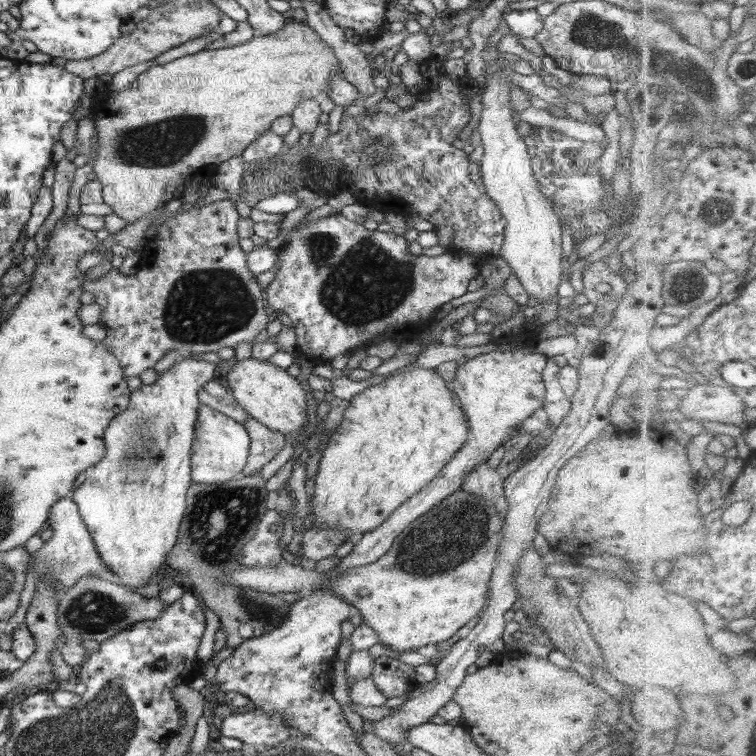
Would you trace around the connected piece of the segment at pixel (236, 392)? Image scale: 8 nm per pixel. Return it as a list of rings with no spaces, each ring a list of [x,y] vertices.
[[[247,358],[234,360],[233,368],[226,377],[228,388],[250,417],[264,426],[282,433],[284,437],[297,433],[306,424],[309,404],[308,396],[299,384],[294,370],[278,369],[270,361]]]

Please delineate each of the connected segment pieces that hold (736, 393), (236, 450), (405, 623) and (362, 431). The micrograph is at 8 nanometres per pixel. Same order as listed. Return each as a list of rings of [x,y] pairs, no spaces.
[[[700,384],[690,392],[690,396],[682,402],[682,412],[686,412],[690,418],[738,424],[743,427],[747,423],[747,402],[743,392],[732,385],[705,385]]]
[[[199,406],[192,442],[191,482],[196,484],[222,484],[242,476],[249,457],[249,435],[241,422],[210,408]]]
[[[460,488],[410,523],[394,539],[390,550],[376,562],[342,572],[330,570],[317,573],[314,569],[302,568],[298,563],[290,564],[283,558],[276,566],[241,565],[237,570],[231,570],[228,575],[220,577],[220,580],[228,586],[255,588],[273,595],[281,592],[311,593],[322,587],[332,589],[360,611],[364,618],[363,624],[371,626],[378,633],[384,646],[394,651],[414,651],[421,646],[448,640],[472,618],[481,614],[480,610],[487,604],[486,593],[503,526],[504,520],[492,503]]]
[[[412,360],[400,372],[396,369],[397,374],[392,372],[388,380],[351,398],[342,422],[336,427],[319,460],[311,501],[311,512],[316,516],[315,526],[333,528],[357,539],[378,528],[398,506],[418,494],[420,488],[436,478],[446,463],[464,448],[470,437],[470,428],[463,409],[456,403],[456,394],[452,394],[435,369],[417,368],[415,364],[416,360]]]

